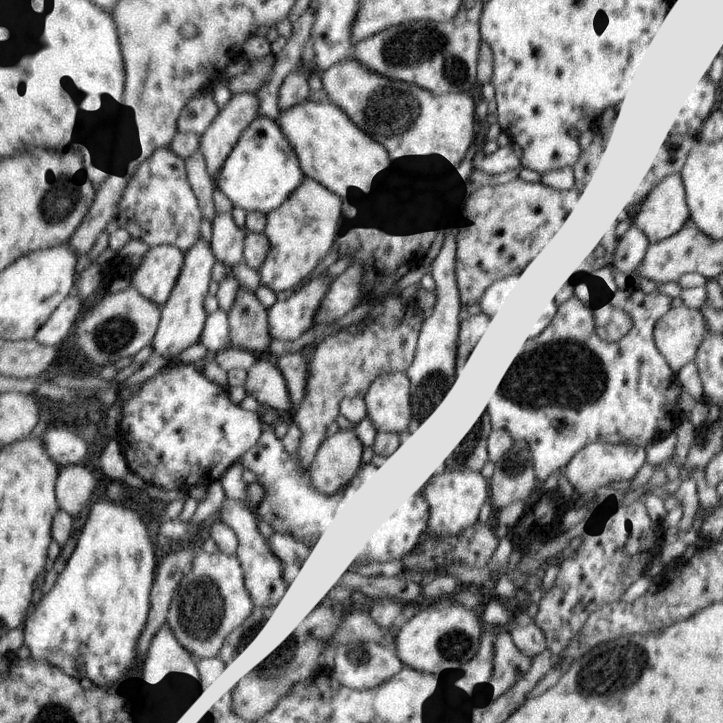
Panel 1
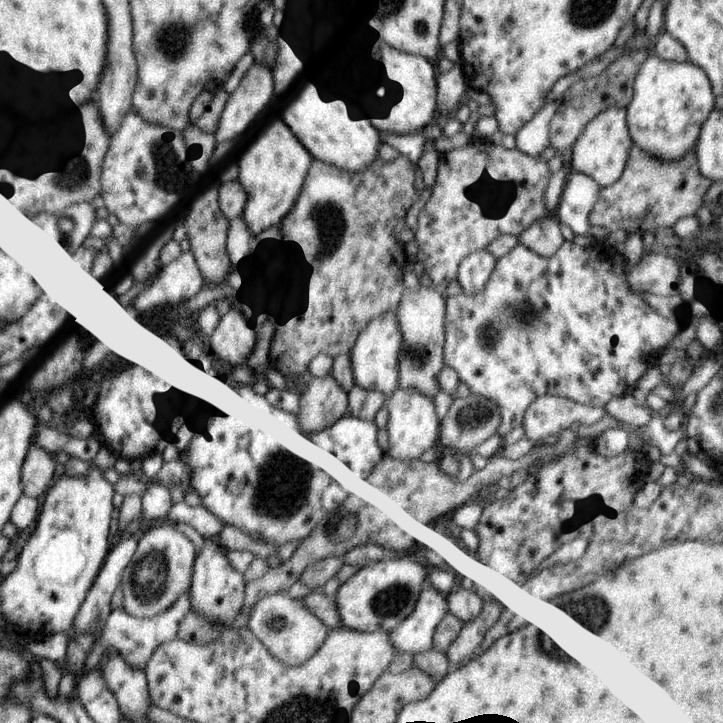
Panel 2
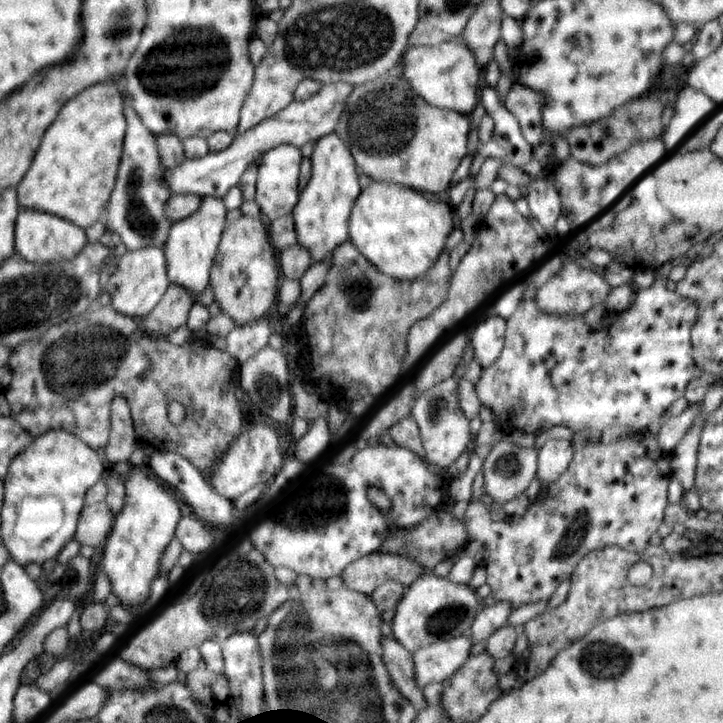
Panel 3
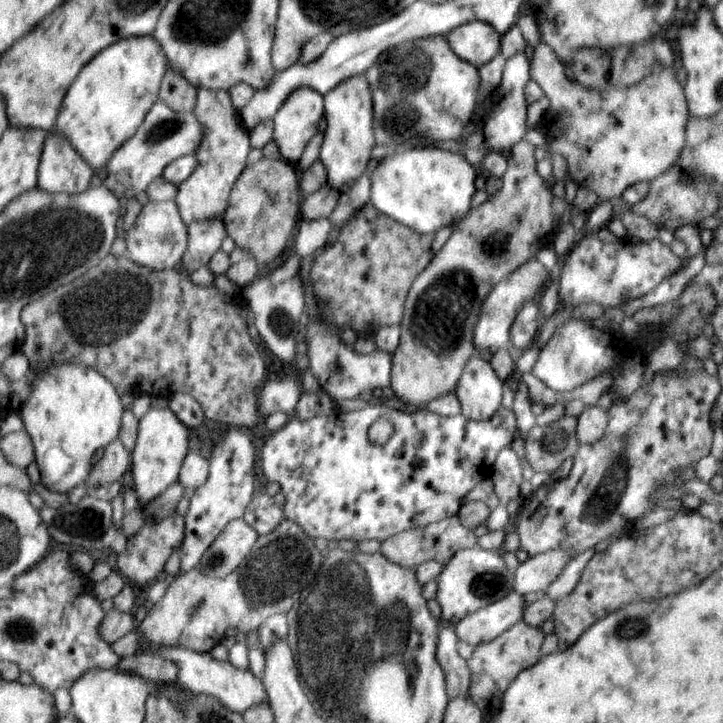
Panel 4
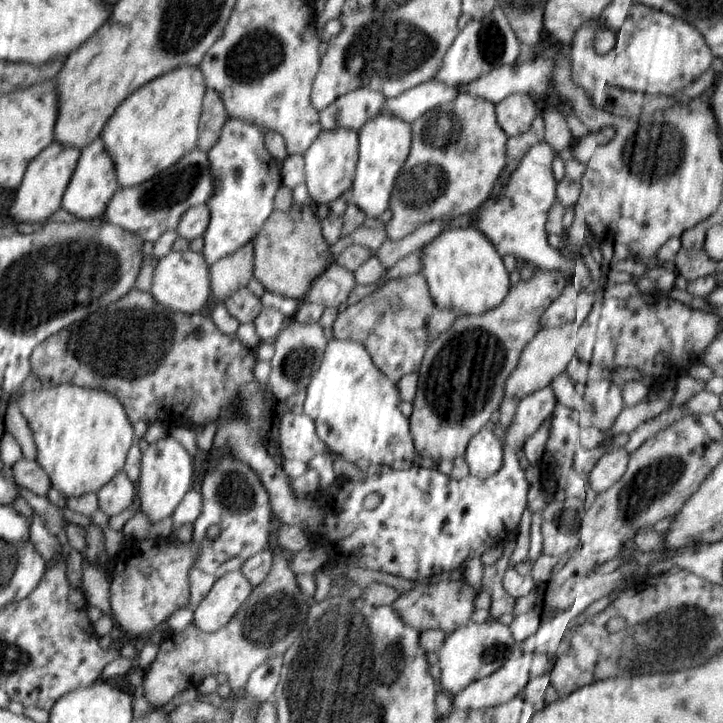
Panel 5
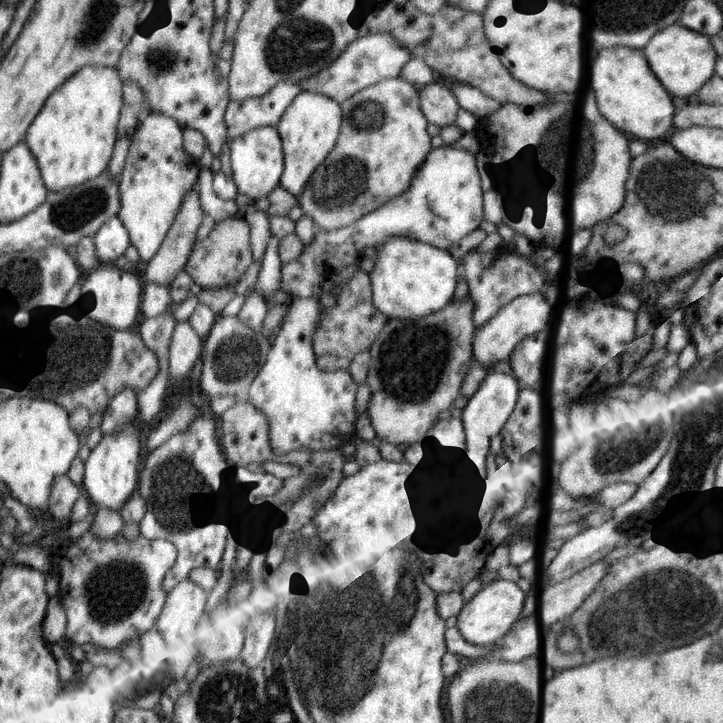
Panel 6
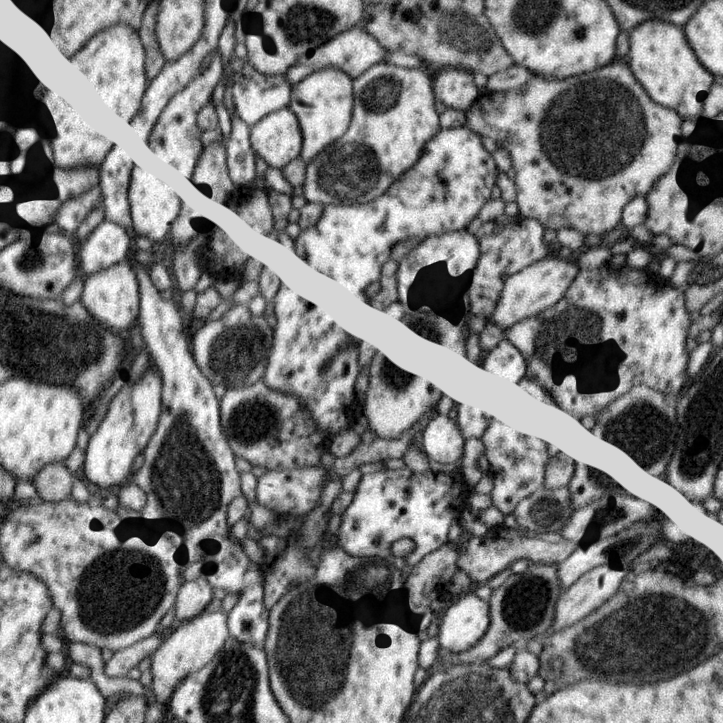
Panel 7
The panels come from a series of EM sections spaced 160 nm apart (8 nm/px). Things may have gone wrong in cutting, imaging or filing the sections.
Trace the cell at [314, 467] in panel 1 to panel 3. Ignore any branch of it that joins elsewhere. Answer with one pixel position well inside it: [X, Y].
[507, 244]

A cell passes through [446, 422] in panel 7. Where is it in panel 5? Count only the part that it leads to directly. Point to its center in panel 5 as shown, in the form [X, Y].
[485, 453]

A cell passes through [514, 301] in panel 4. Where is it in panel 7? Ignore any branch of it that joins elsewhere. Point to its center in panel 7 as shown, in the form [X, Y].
[532, 292]

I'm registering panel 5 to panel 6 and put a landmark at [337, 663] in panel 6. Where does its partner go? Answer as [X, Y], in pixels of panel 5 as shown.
[331, 691]

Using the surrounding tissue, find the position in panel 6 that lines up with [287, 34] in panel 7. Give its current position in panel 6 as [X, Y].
[274, 50]

